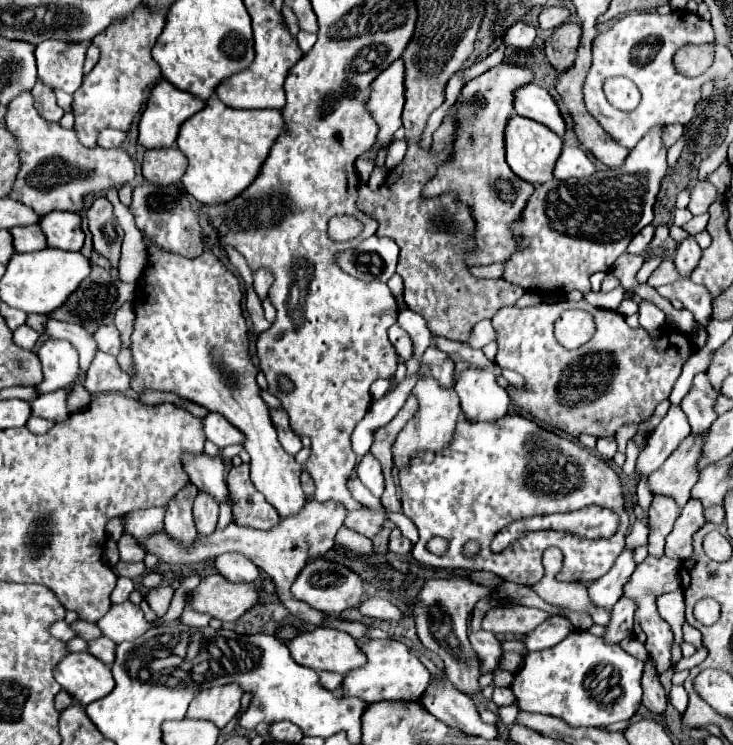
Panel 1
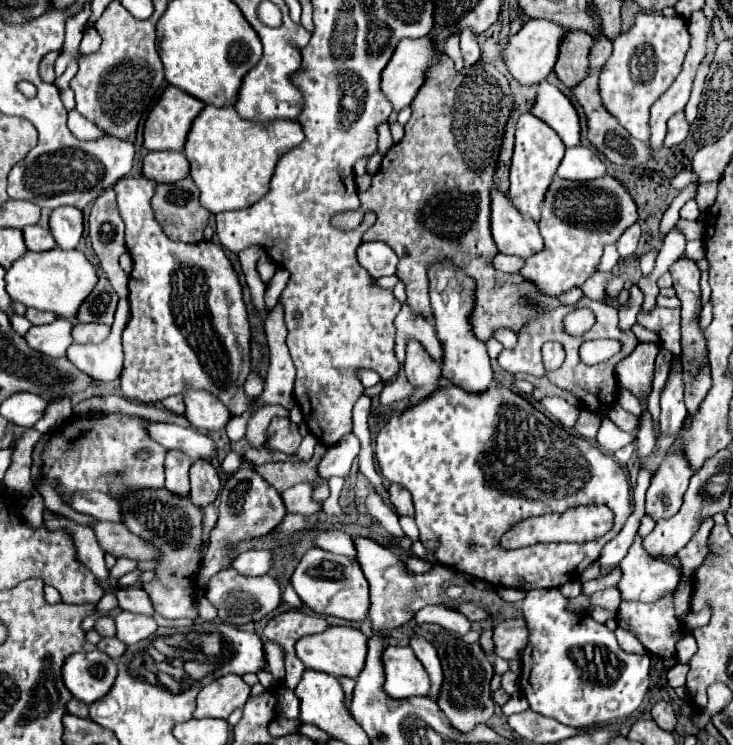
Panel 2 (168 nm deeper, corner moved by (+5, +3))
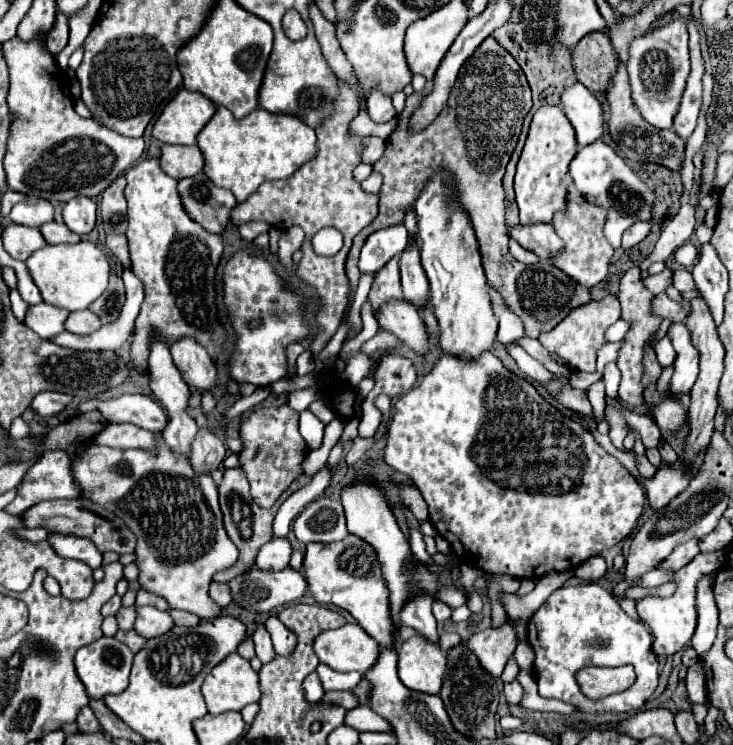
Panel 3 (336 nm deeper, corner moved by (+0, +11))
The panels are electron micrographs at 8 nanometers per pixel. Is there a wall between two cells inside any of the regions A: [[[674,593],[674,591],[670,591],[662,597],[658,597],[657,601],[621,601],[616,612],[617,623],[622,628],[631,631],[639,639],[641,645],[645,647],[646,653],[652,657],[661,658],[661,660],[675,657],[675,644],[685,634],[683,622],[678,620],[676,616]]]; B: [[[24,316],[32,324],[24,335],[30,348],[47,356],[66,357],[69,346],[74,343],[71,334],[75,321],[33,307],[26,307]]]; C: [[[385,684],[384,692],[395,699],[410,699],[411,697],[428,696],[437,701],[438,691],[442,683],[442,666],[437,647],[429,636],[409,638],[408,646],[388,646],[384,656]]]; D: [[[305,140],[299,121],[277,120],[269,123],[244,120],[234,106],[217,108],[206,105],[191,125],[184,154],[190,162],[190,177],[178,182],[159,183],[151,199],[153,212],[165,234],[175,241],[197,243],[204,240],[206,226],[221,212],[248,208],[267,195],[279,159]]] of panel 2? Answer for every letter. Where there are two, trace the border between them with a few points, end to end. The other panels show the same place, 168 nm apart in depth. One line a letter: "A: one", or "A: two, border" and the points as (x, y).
A: one
B: two, border (56, 317), (48, 323), (32, 325)
C: two, border (408, 645), (431, 680), (428, 695)
D: two, border (190, 177), (199, 191), (200, 202), (213, 215)

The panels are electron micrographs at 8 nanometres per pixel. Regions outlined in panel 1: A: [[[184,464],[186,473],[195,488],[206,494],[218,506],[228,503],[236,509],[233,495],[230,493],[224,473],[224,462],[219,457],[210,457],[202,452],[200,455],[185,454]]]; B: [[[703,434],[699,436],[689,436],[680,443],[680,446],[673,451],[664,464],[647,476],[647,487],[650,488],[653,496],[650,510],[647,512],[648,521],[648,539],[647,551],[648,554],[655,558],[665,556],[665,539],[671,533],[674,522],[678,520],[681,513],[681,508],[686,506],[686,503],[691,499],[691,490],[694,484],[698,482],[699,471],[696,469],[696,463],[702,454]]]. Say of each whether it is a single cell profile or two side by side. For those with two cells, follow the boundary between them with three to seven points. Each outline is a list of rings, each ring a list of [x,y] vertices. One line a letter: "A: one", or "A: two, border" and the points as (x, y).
A: one
B: two, border (653, 496), (665, 495), (681, 507)

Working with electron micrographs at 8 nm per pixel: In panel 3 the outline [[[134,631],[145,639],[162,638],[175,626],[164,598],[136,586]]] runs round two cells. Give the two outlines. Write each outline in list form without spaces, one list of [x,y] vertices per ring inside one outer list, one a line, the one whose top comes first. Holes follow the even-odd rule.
[[[136,586],[136,605],[135,606],[153,606],[158,608],[160,611],[168,611],[169,604],[166,603],[164,598],[154,594],[153,592],[148,592],[148,590],[144,590],[144,588]]]
[[[135,606],[134,631],[145,639],[162,638],[175,626],[168,611],[160,611],[153,606]]]

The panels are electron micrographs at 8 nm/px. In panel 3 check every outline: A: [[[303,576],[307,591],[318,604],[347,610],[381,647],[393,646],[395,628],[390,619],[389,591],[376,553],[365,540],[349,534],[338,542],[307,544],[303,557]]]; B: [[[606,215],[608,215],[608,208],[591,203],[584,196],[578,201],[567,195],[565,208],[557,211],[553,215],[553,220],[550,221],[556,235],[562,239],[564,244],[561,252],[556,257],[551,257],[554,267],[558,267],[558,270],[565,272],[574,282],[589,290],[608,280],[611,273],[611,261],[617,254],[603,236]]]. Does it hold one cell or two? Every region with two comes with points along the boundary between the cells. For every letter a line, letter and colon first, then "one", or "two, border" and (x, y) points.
A: one
B: one

